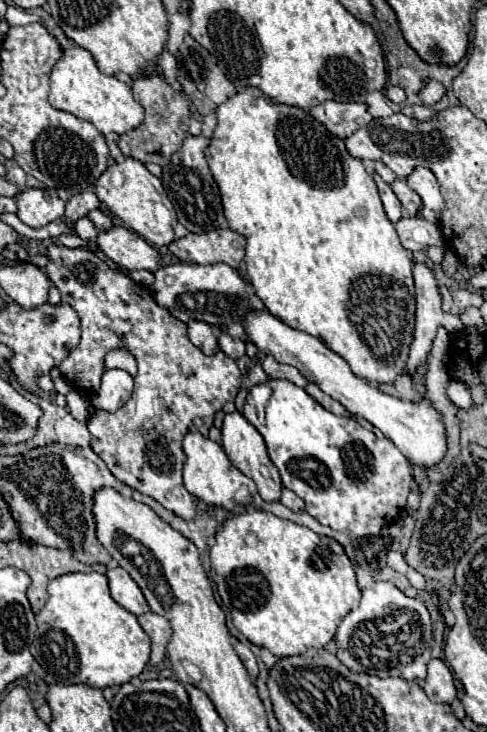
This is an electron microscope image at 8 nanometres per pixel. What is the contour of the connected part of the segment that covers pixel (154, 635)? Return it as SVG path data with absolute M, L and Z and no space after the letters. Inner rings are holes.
M148 612L148 614L142 614L138 616L140 620L140 626L146 630L146 634L150 636L152 640L152 654L150 654L150 664L156 666L160 664L164 658L166 658L166 646L170 642L170 636L172 636L172 628L170 628L170 622L154 612Z

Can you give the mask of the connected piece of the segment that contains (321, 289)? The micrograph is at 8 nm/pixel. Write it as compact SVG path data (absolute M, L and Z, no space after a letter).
M244 88L236 92L232 98L228 98L224 104L216 108L216 130L212 134L212 142L206 150L210 170L214 174L214 180L220 188L222 196L222 206L224 206L224 216L228 220L230 230L242 234L246 238L246 272L252 280L252 286L256 294L262 298L270 314L280 318L284 324L288 324L294 330L306 332L310 336L320 338L332 352L342 356L350 370L354 370L356 376L372 382L372 384L392 384L392 380L400 374L404 374L404 362L408 358L412 334L414 334L414 280L412 280L412 256L410 252L400 244L398 234L394 230L394 224L388 220L384 206L378 196L378 188L374 178L364 170L362 160L354 158L348 154L346 144L342 138L330 134L326 126L310 118L310 112L296 108L296 106L286 106L272 102L268 96L264 96L258 88Z

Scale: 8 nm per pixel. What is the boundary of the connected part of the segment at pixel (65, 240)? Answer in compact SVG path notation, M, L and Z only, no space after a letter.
M60 234L58 240L61 244L69 248L86 248L88 246L88 241L81 239L77 235Z

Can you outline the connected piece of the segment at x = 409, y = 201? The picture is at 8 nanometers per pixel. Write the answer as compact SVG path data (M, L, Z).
M394 180L392 182L392 190L398 196L398 200L402 202L402 206L408 210L410 216L416 216L418 208L420 208L420 198L418 194L404 182L404 180Z

